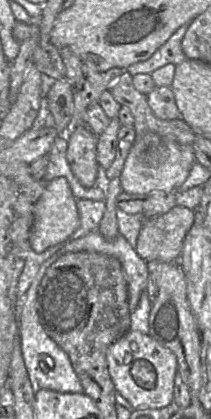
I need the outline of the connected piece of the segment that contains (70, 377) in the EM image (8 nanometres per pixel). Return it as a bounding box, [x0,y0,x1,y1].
[18,272,84,394]

